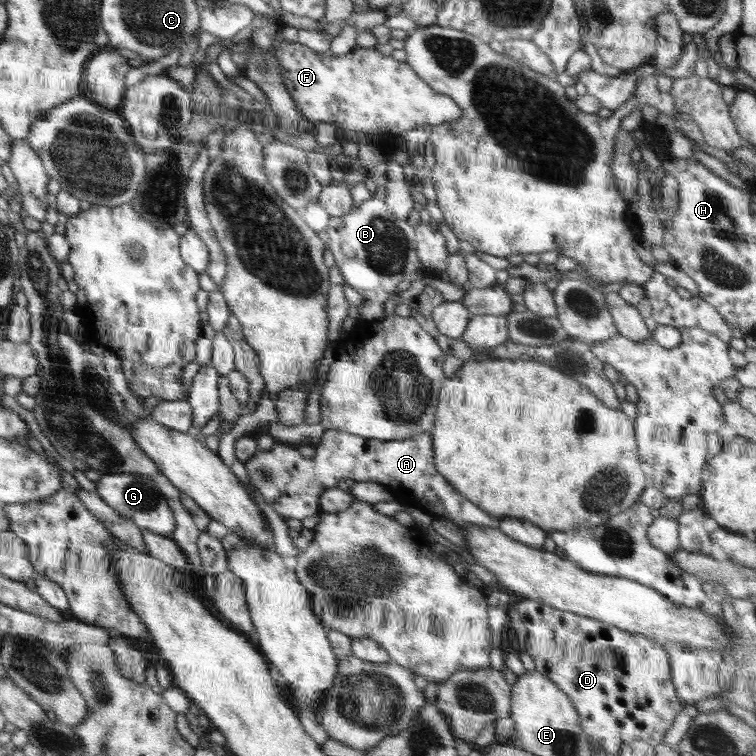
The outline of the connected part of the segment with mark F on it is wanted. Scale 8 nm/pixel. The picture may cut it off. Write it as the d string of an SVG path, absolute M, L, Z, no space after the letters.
M285 40L275 46L274 54L279 62L279 72L292 100L309 124L330 122L334 124L338 141L344 145L356 141L358 133L389 132L403 134L414 128L432 128L444 125L462 116L459 106L449 97L436 92L424 82L405 62L380 54L375 48L358 48L342 56L334 56L329 50L314 52L299 42Z

